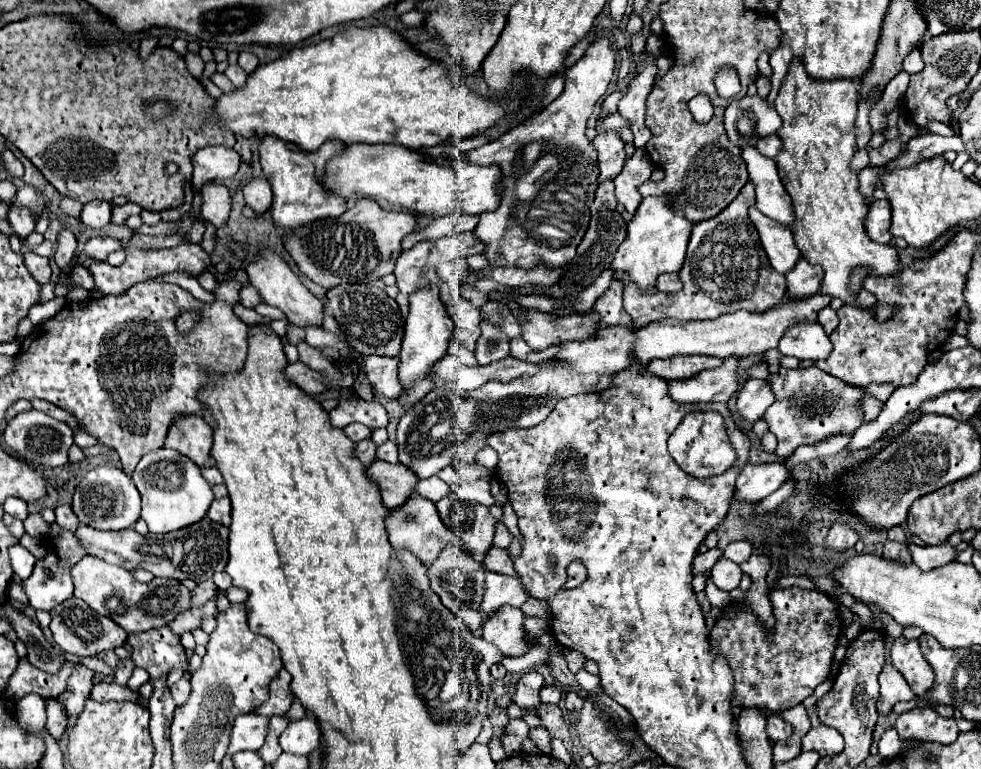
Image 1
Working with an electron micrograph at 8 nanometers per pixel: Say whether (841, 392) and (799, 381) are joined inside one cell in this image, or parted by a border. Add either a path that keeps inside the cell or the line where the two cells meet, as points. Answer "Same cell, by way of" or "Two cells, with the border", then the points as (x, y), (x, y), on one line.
Same cell, by way of (800, 394), (796, 383)

